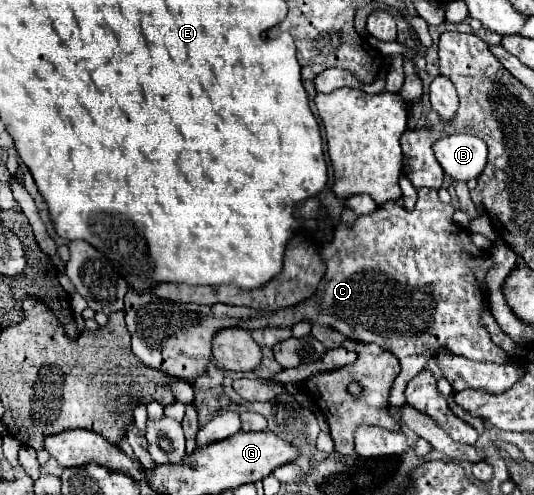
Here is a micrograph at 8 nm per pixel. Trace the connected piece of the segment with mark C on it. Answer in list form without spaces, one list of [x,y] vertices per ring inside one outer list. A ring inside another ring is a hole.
[[[421,188],[417,196],[417,206],[407,210],[397,202],[385,202],[375,212],[367,216],[359,216],[351,226],[339,224],[331,240],[325,242],[319,250],[321,260],[327,270],[319,284],[319,290],[305,302],[277,310],[277,312],[261,312],[253,308],[239,308],[227,304],[213,306],[197,306],[197,304],[161,304],[165,300],[153,294],[133,294],[125,296],[125,324],[131,334],[133,354],[147,366],[161,370],[169,376],[175,376],[185,382],[193,382],[207,372],[207,366],[213,358],[211,344],[219,330],[223,328],[293,328],[295,324],[309,320],[311,324],[321,324],[325,328],[335,328],[345,338],[363,344],[377,344],[383,350],[389,350],[401,362],[401,374],[393,382],[393,394],[389,398],[391,406],[405,404],[405,386],[407,382],[425,368],[425,362],[441,350],[449,350],[455,356],[465,356],[469,360],[479,362],[495,362],[505,364],[509,360],[507,352],[493,344],[491,334],[481,322],[481,314],[489,304],[489,286],[487,274],[495,268],[495,262],[489,252],[477,248],[471,240],[471,232],[453,222],[455,208],[451,204],[443,204],[433,188]]]

